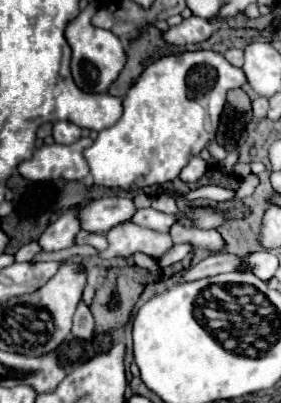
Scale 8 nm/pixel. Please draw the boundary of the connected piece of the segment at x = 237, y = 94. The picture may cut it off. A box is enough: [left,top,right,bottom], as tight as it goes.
[227,89,251,113]

